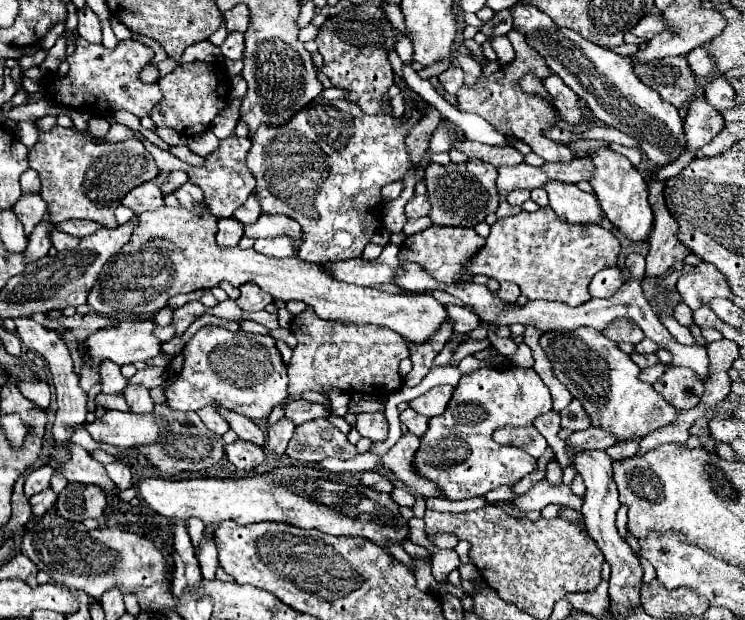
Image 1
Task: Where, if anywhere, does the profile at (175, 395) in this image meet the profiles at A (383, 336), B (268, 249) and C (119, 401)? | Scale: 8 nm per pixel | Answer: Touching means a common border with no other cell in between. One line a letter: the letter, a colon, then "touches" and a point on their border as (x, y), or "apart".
A: touches (288, 380)
B: apart
C: apart

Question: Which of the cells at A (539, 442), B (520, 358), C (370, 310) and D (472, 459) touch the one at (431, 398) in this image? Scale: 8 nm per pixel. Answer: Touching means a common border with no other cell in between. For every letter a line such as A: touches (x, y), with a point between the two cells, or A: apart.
A: apart
B: apart
C: apart
D: touches (446, 405)

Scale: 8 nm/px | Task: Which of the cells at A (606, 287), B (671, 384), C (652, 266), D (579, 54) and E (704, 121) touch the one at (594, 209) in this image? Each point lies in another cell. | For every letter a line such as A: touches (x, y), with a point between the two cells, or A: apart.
A: apart
B: apart
C: apart
D: apart
E: apart

